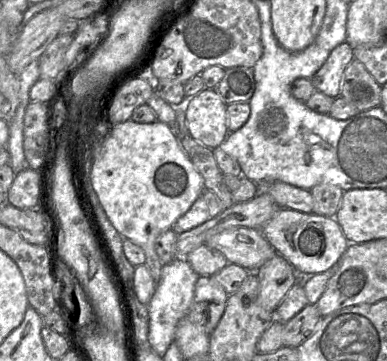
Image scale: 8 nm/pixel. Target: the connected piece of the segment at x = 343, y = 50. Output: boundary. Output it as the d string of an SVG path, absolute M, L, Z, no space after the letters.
M347 42L336 46L322 67L310 78L314 88L332 98L339 97L342 75L353 59L353 48Z

